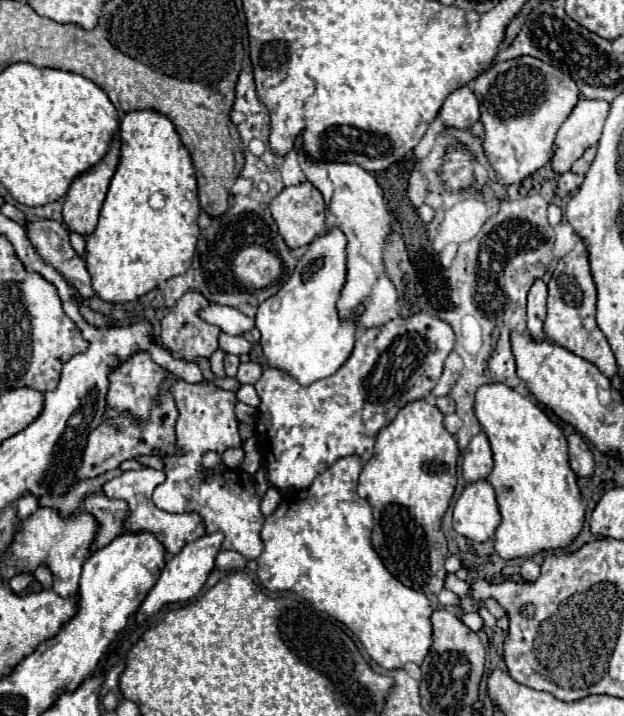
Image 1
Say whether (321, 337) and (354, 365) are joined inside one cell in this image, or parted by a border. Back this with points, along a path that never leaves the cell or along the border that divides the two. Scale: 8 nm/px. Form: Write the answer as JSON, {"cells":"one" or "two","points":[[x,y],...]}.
{"cells":"two","points":[[314,383],[318,379],[333,375],[342,367],[344,361],[350,357],[357,334],[360,331]]}

